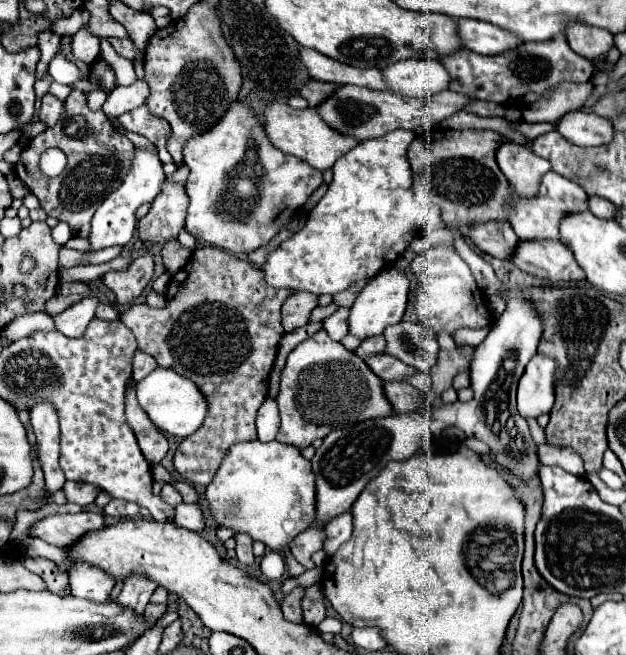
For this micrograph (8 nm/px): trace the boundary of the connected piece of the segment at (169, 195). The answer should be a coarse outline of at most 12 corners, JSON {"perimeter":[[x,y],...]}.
{"perimeter":[[164,180],[139,238],[168,242],[184,226],[184,184]]}

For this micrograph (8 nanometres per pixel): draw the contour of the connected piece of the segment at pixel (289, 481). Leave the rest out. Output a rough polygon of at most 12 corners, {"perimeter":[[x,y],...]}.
{"perimeter":[[232,446],[206,488],[220,526],[278,552],[316,518],[310,462]]}

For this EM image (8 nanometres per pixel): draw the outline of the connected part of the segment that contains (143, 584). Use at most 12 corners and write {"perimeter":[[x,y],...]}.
{"perimeter":[[128,576],[118,604],[130,604],[142,614],[156,582],[146,576]]}

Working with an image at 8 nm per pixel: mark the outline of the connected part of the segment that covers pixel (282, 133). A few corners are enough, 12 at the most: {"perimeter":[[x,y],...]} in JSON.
{"perimeter":[[270,104],[264,128],[286,154],[324,172],[358,144],[316,110]]}

